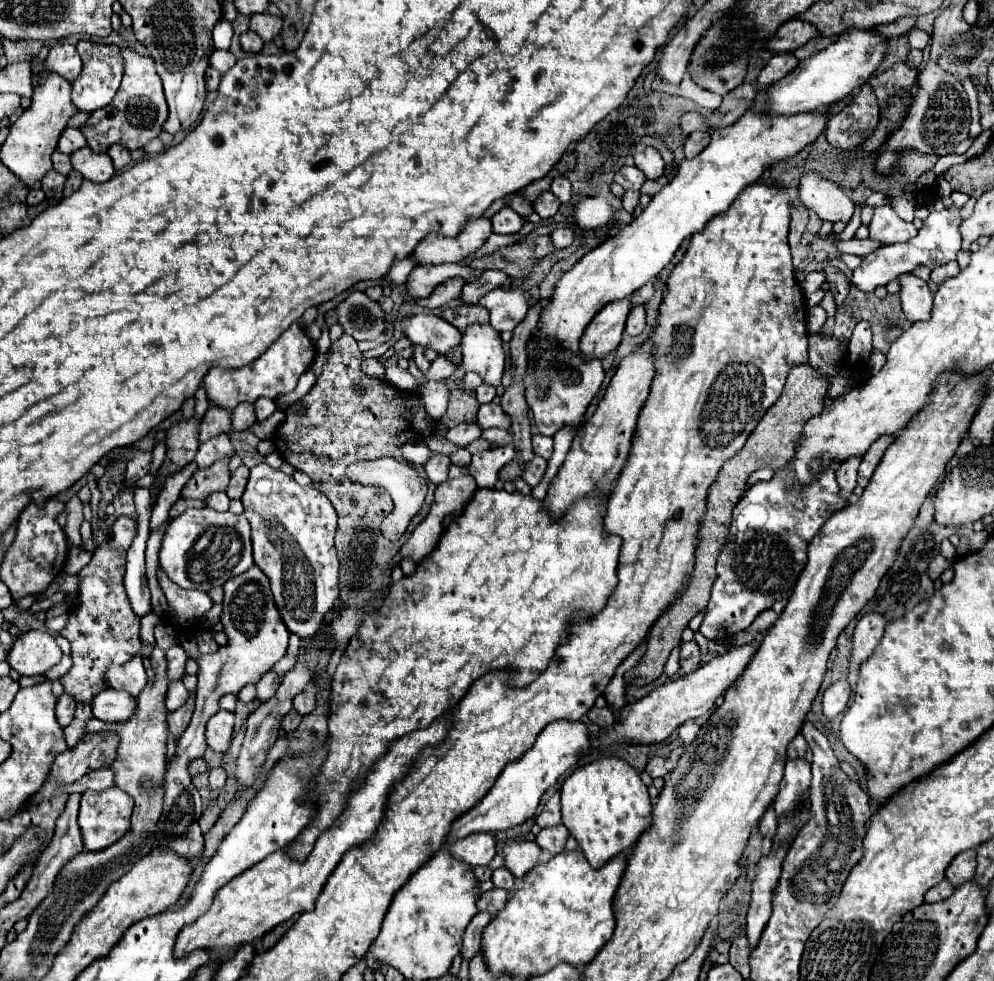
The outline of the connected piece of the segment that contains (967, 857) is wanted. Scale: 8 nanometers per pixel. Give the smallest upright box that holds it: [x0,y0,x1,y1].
[947,849,977,887]

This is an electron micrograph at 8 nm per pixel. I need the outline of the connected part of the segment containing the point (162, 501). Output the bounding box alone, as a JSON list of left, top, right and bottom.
[149,463,197,531]

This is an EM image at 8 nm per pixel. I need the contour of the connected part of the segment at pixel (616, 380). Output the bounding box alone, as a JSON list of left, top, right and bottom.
[543,343,655,519]

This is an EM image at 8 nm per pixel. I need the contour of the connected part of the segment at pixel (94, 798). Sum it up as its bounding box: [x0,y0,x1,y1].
[79,787,133,851]

